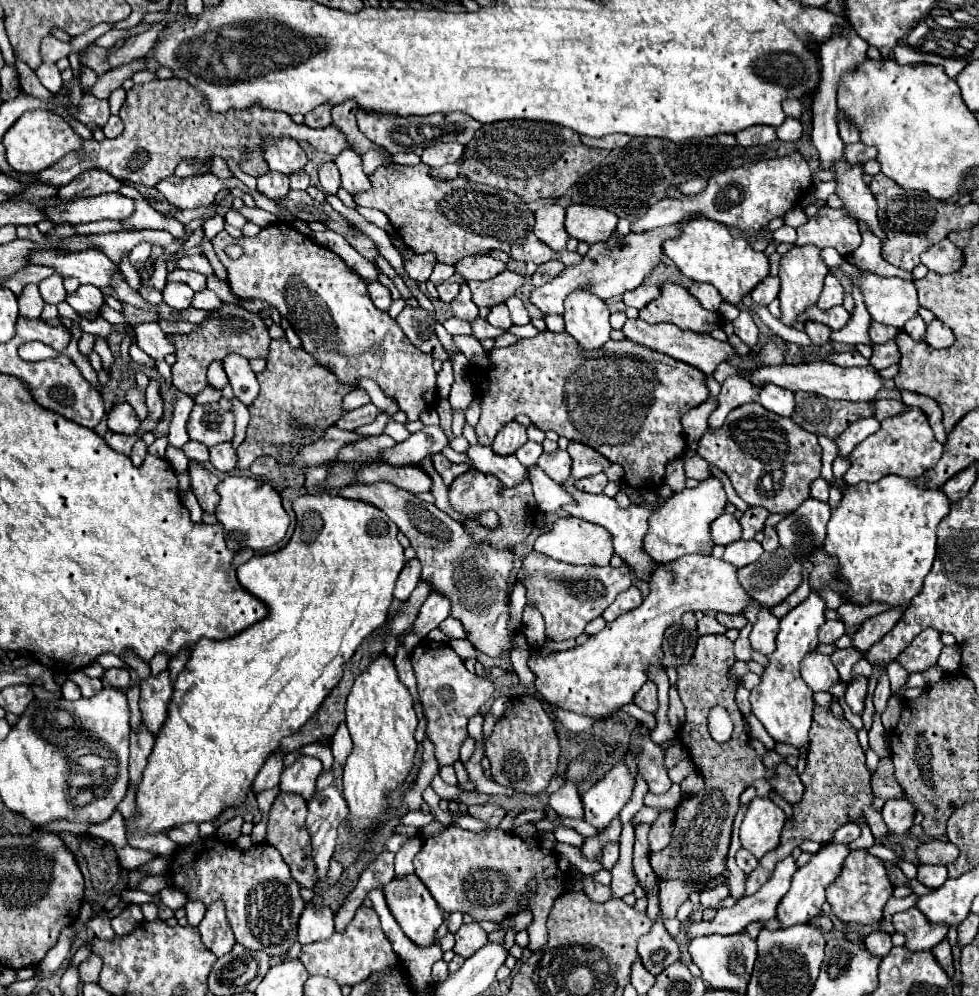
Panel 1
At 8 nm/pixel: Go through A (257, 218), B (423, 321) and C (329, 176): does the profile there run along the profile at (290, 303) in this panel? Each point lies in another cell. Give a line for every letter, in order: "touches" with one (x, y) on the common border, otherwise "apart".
A: touches (269, 224)
B: touches (410, 341)
C: apart

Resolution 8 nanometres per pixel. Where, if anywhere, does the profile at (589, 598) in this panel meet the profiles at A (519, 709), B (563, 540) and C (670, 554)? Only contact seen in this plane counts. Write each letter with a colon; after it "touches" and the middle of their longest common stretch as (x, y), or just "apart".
A: apart
B: touches (568, 563)
C: apart

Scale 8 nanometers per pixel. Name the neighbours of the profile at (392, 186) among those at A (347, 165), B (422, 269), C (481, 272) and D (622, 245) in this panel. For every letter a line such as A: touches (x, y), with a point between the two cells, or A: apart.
A: touches (366, 190)
B: touches (426, 252)
C: touches (470, 255)
D: touches (576, 264)

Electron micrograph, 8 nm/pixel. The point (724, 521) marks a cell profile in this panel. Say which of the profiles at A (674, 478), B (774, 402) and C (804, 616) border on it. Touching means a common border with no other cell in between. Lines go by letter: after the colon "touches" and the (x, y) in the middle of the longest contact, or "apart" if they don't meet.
A: apart
B: apart
C: apart

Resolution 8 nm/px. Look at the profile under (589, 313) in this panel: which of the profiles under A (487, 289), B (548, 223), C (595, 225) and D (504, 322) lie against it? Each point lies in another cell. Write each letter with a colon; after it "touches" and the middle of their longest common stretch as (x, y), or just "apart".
A: apart
B: apart
C: apart
D: apart

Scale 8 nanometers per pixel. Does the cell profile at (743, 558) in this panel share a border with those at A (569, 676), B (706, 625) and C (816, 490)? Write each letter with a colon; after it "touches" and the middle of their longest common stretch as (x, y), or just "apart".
A: touches (730, 563)
B: apart
C: apart

